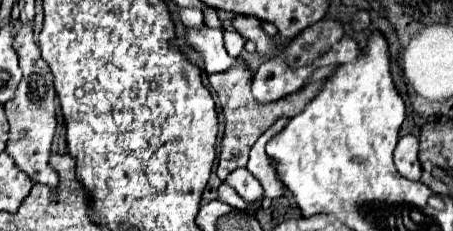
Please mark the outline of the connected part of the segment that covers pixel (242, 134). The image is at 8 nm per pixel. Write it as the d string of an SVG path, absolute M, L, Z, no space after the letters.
M234 67L226 73L216 73L210 75L210 85L216 91L218 99L222 108L222 114L226 119L226 129L224 129L224 137L222 137L222 151L220 151L220 159L218 159L218 169L216 175L224 181L224 177L228 173L232 173L238 167L246 167L248 161L248 151L254 145L254 141L270 127L274 125L278 119L282 117L292 117L296 115L296 111L300 111L300 107L304 103L308 103L308 99L312 99L312 95L316 95L316 87L320 87L320 83L310 83L308 87L304 87L300 93L288 95L284 99L272 101L272 103L260 103L254 99L252 91L250 91L250 83L252 77L242 69L242 67Z

